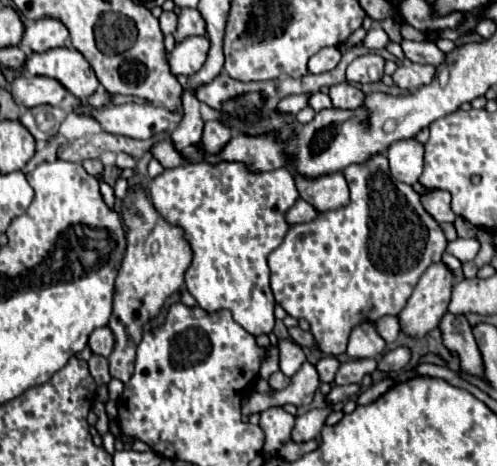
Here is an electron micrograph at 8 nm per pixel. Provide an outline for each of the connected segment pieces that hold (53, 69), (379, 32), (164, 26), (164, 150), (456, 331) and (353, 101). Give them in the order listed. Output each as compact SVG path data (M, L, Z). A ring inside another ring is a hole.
M67 47L49 49L45 53L33 53L27 59L25 69L31 75L57 79L77 99L87 99L99 87L99 81L95 79L95 73L85 61L85 57L81 57L81 53L77 53L75 49Z
M375 25L375 27L371 27L367 31L367 35L365 35L365 39L361 43L365 47L369 47L369 49L381 49L381 47L385 47L389 43L389 37L387 37L387 33L379 25Z
M163 11L163 15L159 17L159 23L161 23L161 31L165 35L171 35L177 29L177 15L173 11Z
M159 141L155 147L153 147L153 157L165 167L177 167L177 165L183 165L183 157L175 151L175 147L171 145L171 141Z
M447 311L439 323L439 329L441 329L443 345L449 351L459 353L463 371L481 377L481 353L477 349L477 343L471 333L471 325L465 319L465 315L455 315Z
M343 81L343 83L337 83L337 85L329 87L329 97L333 101L333 107L355 109L357 105L361 105L361 97L365 97L365 93L357 87L353 87L351 83Z

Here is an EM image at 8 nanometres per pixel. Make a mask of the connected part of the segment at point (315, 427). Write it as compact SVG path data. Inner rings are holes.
M327 405L323 409L309 409L307 413L303 415L297 415L297 421L295 421L295 427L293 427L293 441L297 443L303 443L303 441L309 441L309 439L315 439L323 425L325 425L325 419L331 411L339 411L341 405Z

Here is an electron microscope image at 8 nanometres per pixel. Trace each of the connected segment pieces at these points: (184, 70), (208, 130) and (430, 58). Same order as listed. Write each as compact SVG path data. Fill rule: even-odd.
M189 37L183 43L175 45L175 49L169 53L169 63L173 69L173 75L193 75L197 73L209 51L209 39L207 37Z
M205 121L203 129L203 145L209 155L217 155L231 139L231 129L225 129L219 121Z
M403 39L401 47L403 47L405 57L415 63L429 63L429 65L437 67L445 57L433 41L405 41Z

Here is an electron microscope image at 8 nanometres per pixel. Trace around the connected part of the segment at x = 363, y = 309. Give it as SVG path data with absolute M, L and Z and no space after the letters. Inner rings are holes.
M381 153L381 157L373 157L373 161L369 161L369 165L349 165L349 169L345 169L345 179L349 183L351 189L351 203L345 209L337 209L337 211L325 211L319 213L313 221L309 223L299 223L289 227L283 243L269 255L269 269L271 269L271 291L275 295L275 301L295 319L307 319L307 323L311 325L311 333L313 335L327 335L327 349L333 349L333 357L341 355L347 351L347 339L353 327L365 323L365 321L377 321L383 315L399 315L399 311L405 307L405 301L409 299L413 287L417 285L419 277L427 271L429 265L439 263L441 255L447 247L447 239L439 227L439 223L425 211L419 193L413 191L411 185L405 183L397 183L393 181L393 175L389 173L389 165L387 165L387 157Z

